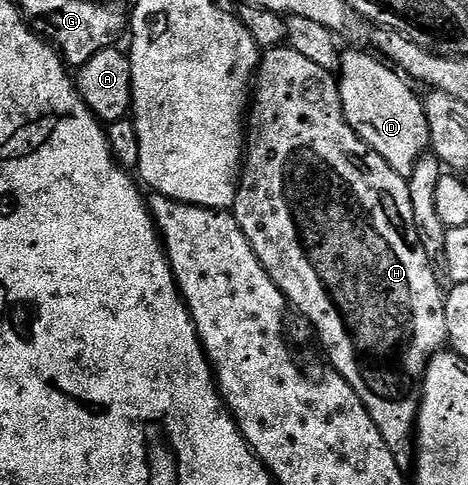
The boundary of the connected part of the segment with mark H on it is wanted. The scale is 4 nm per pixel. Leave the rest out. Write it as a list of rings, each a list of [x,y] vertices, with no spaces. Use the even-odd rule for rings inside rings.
[[[269,48],[260,57],[254,77],[254,95],[251,97],[250,111],[246,116],[246,151],[240,182],[236,185],[234,215],[238,226],[242,226],[242,234],[246,234],[258,262],[268,271],[278,290],[282,290],[285,301],[291,307],[293,304],[296,307],[295,311],[309,321],[318,340],[320,336],[320,344],[332,363],[329,365],[339,376],[346,378],[354,394],[362,398],[370,418],[374,418],[374,426],[378,426],[382,438],[386,440],[386,446],[390,446],[390,450],[398,458],[411,457],[414,452],[416,415],[420,413],[420,394],[424,390],[424,371],[428,369],[429,359],[448,344],[444,309],[446,292],[443,287],[440,289],[441,277],[432,267],[430,258],[422,246],[422,238],[418,238],[418,230],[414,227],[414,206],[410,206],[407,179],[390,170],[386,158],[382,158],[348,125],[342,110],[337,77],[322,70],[322,66],[308,61],[293,48]]]

